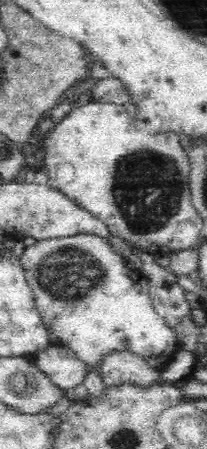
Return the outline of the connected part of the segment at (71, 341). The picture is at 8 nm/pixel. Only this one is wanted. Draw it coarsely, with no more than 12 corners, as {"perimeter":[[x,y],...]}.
{"perimeter":[[107,238],[26,246],[52,344],[90,370],[179,350],[143,273]]}

